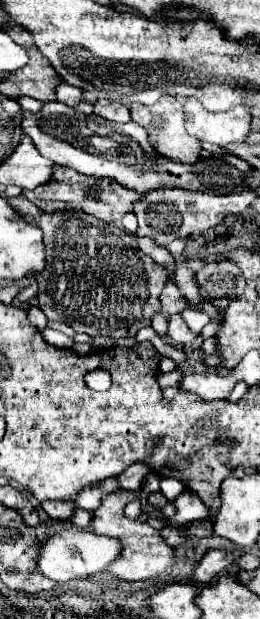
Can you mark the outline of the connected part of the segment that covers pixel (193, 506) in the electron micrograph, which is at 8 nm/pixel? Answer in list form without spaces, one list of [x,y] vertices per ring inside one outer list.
[[[186,490],[182,492],[176,500],[174,500],[174,508],[176,508],[176,514],[172,518],[166,520],[168,526],[184,526],[188,522],[194,522],[194,520],[204,520],[208,518],[208,508],[200,502],[200,498],[196,498],[194,492]]]

